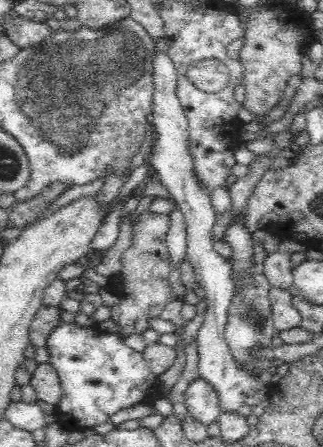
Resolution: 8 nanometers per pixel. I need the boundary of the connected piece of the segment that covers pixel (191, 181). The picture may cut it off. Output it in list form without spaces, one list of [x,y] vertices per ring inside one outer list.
[[[156,47],[153,55],[154,92],[152,93],[153,123],[156,128],[156,140],[148,163],[157,171],[160,182],[167,188],[172,199],[184,215],[186,225],[187,251],[186,261],[195,270],[196,282],[203,288],[207,298],[207,309],[203,317],[203,325],[199,329],[196,342],[198,343],[198,373],[205,379],[219,398],[219,408],[222,411],[236,413],[244,405],[247,397],[263,390],[263,384],[256,374],[249,375],[241,371],[233,359],[228,343],[224,337],[227,325],[227,311],[234,297],[234,281],[229,259],[216,253],[213,247],[211,230],[216,220],[216,211],[211,206],[209,192],[200,187],[198,179],[192,173],[192,157],[188,151],[188,124],[184,117],[183,108],[176,94],[178,77],[170,57]]]

